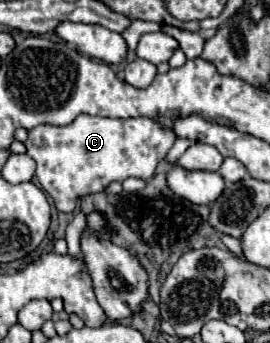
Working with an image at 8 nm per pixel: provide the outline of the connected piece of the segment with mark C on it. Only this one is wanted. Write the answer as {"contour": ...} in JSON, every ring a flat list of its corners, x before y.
{"contour":[[78,115,64,127,38,125,30,129,24,145,26,155,36,163,36,179,40,187,54,199,58,211,70,213,80,197,102,193,112,181,122,183,128,177,144,181,150,179,174,141,174,131,158,119,108,119]]}

